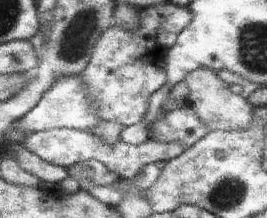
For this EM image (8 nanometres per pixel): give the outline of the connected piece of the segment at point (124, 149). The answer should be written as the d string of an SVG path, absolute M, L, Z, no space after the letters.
M65 127L48 131L35 131L26 138L23 144L27 150L34 152L39 158L66 169L85 161L99 161L113 174L116 174L123 180L134 177L146 164L163 164L179 156L187 147L190 147L181 143L162 143L149 138L138 145L128 143L121 138L115 142L106 143L89 131L80 131Z

